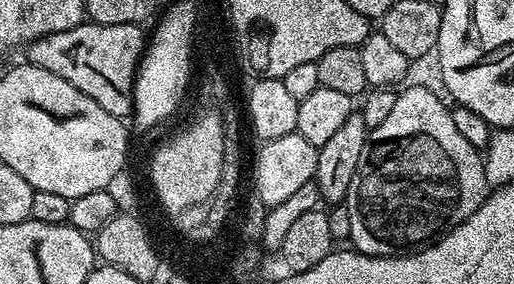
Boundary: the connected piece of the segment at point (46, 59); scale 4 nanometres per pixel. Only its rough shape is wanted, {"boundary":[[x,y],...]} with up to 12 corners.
{"boundary":[[83,23],[25,46],[104,111],[134,107],[142,25]]}

